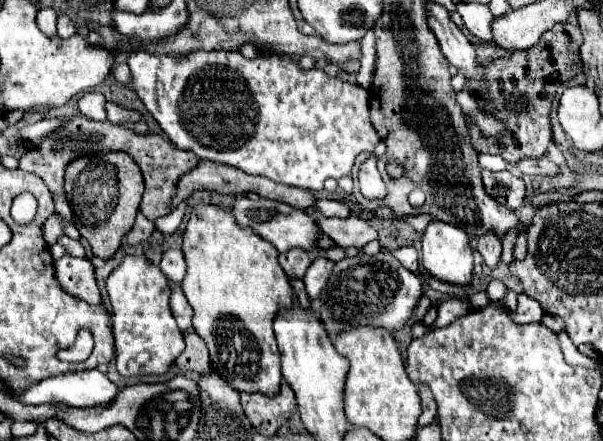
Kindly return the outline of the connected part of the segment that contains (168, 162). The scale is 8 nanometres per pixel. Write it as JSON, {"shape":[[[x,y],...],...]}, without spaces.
{"shape":[[[80,115],[80,117],[66,121],[58,131],[54,131],[46,139],[42,139],[38,143],[38,149],[26,151],[20,157],[20,169],[42,177],[44,183],[48,185],[48,189],[52,191],[52,195],[58,195],[64,189],[64,169],[66,169],[68,161],[72,161],[84,153],[100,153],[100,151],[108,151],[108,149],[130,153],[132,159],[136,161],[136,165],[140,167],[140,171],[144,175],[144,185],[146,185],[144,197],[140,203],[140,211],[150,221],[156,221],[158,217],[168,215],[172,211],[172,199],[176,195],[178,179],[182,175],[186,175],[188,171],[192,171],[200,163],[200,159],[192,151],[178,149],[164,135],[152,135],[152,133],[138,135],[124,125],[114,125],[110,121],[92,121],[84,115]]]}

